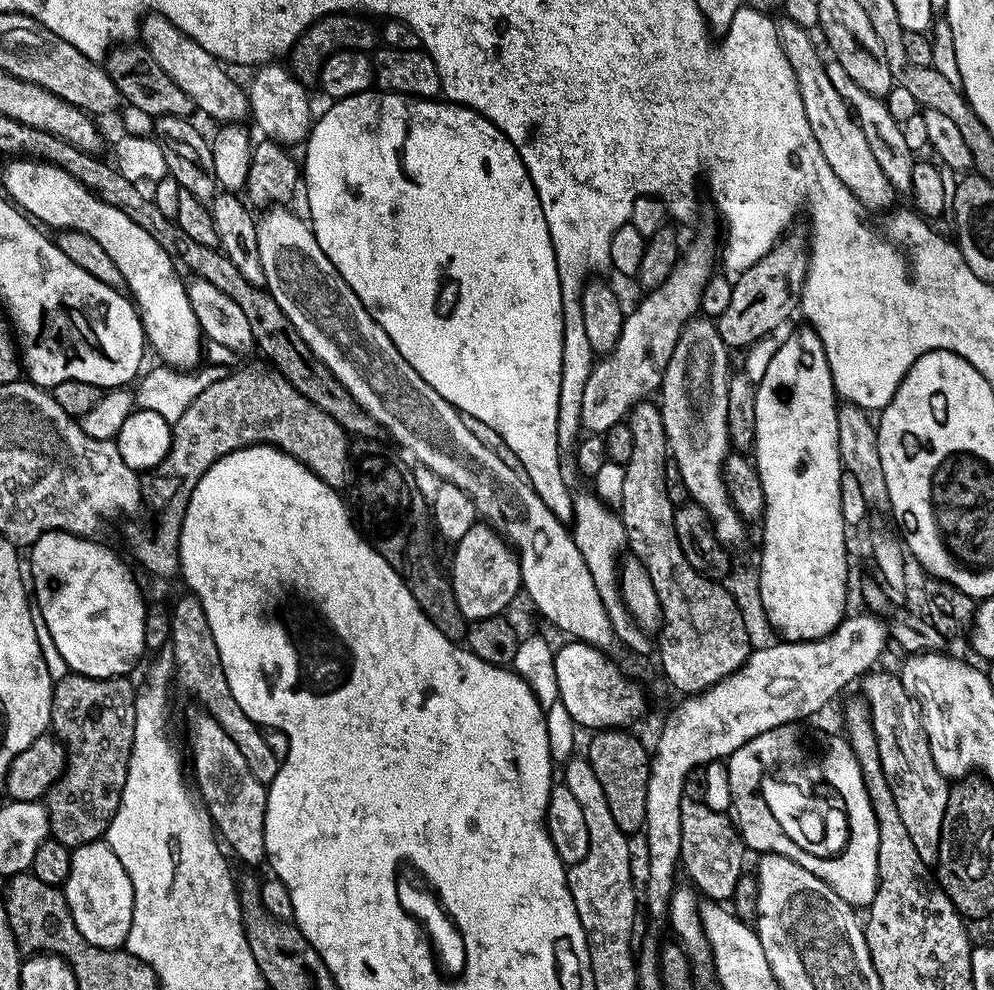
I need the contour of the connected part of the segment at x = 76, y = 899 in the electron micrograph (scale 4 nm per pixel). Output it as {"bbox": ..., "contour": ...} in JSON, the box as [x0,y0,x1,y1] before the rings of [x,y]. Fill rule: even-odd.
{"bbox":[62,843,134,948],"contour":[[[107,843],[83,844],[72,849],[70,874],[62,891],[74,918],[74,926],[86,942],[99,948],[125,947],[134,914],[134,886],[130,886],[130,878],[122,862],[118,862],[114,850]]]}

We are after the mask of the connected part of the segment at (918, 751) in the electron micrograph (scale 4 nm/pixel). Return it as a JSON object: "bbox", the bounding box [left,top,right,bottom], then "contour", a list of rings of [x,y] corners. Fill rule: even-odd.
{"bbox":[862,671,950,865],"contour":[[[869,671],[863,677],[862,699],[868,703],[870,710],[881,772],[893,795],[898,815],[902,818],[902,826],[906,826],[906,834],[910,834],[914,850],[918,850],[918,858],[922,858],[924,864],[931,865],[940,849],[940,831],[942,818],[946,814],[950,784],[934,764],[919,703],[913,700],[911,692],[905,690],[895,671],[876,671]]]}

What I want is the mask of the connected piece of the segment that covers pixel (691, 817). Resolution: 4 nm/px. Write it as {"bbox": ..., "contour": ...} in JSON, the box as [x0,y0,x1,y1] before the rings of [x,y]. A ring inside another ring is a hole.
{"bbox":[680,798,746,902],"contour":[[[686,798],[680,803],[682,810],[682,846],[680,864],[693,880],[695,891],[701,897],[717,902],[728,902],[735,894],[735,884],[739,882],[744,868],[746,847],[737,831],[731,815],[710,810],[703,799]]]}

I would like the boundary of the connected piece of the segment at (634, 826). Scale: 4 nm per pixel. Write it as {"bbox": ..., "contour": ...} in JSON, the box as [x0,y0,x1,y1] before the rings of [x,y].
{"bbox":[586,730,650,834],"contour":[[[600,730],[588,744],[586,758],[598,777],[598,783],[602,785],[602,794],[606,794],[606,803],[610,805],[610,814],[614,817],[614,822],[618,830],[626,834],[639,833],[644,827],[646,818],[646,786],[648,785],[648,770],[650,767],[649,749],[644,749],[644,744],[636,736],[631,736],[628,730]]]}

